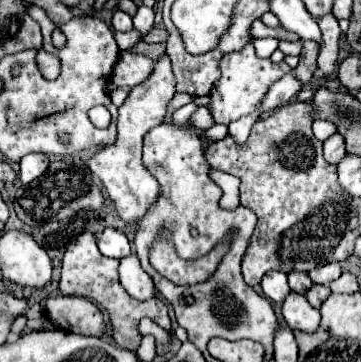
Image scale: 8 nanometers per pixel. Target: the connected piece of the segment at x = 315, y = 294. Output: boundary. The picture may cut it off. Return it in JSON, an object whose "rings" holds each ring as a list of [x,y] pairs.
{"rings":[[[313,286],[313,288],[305,294],[305,298],[309,300],[309,304],[311,304],[313,308],[319,308],[329,294],[331,294],[329,286]]]}

